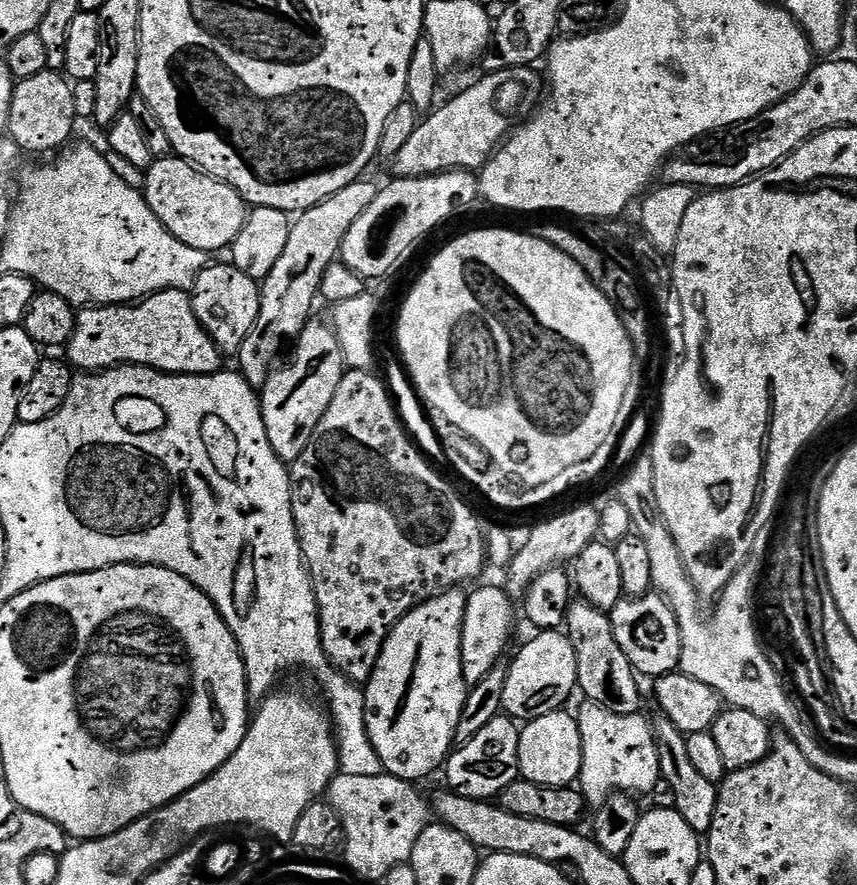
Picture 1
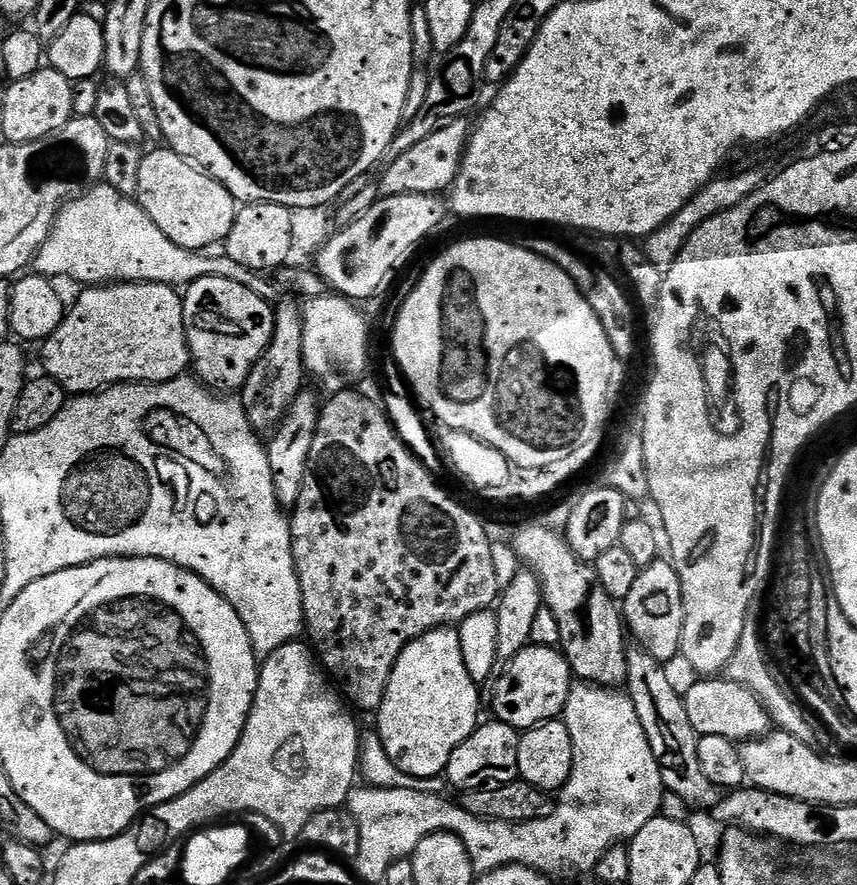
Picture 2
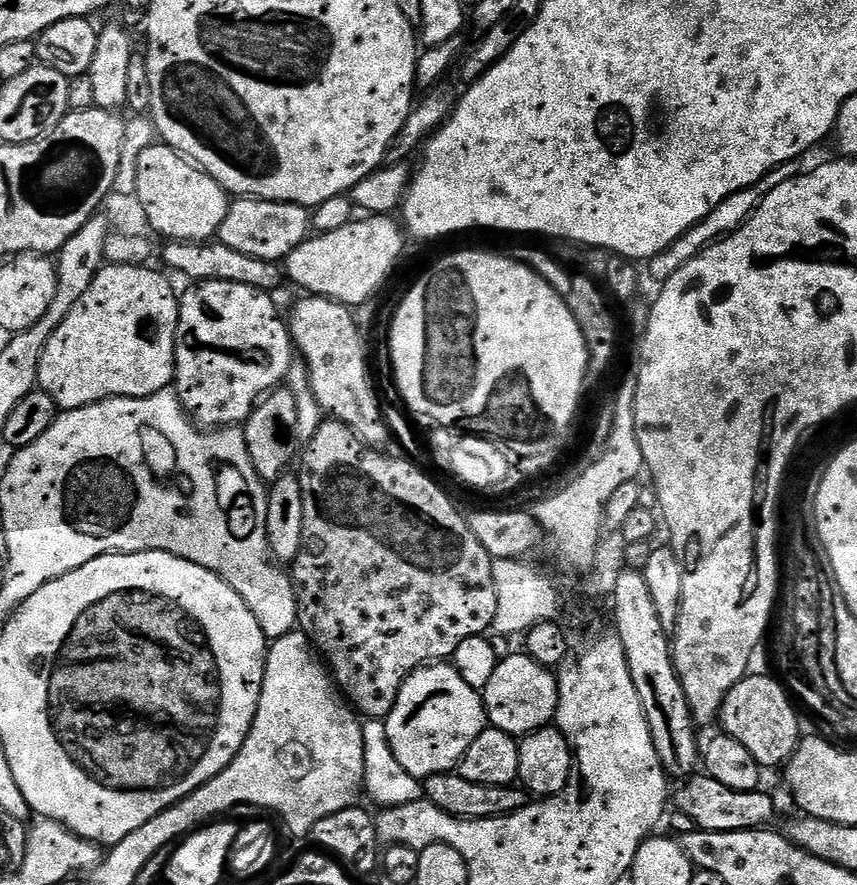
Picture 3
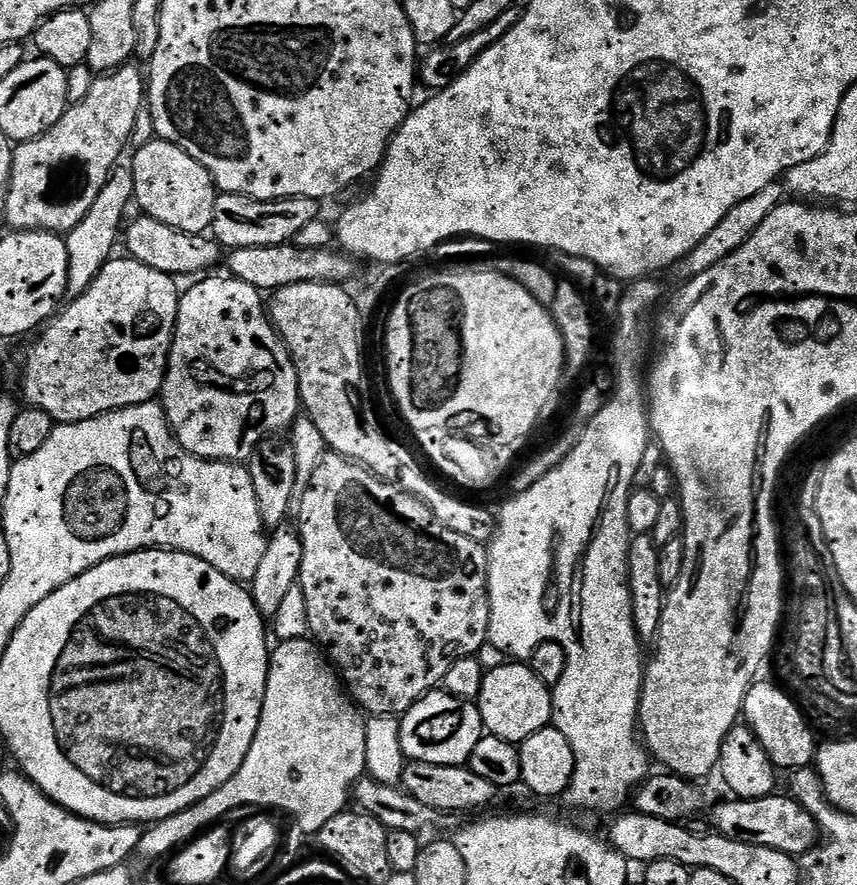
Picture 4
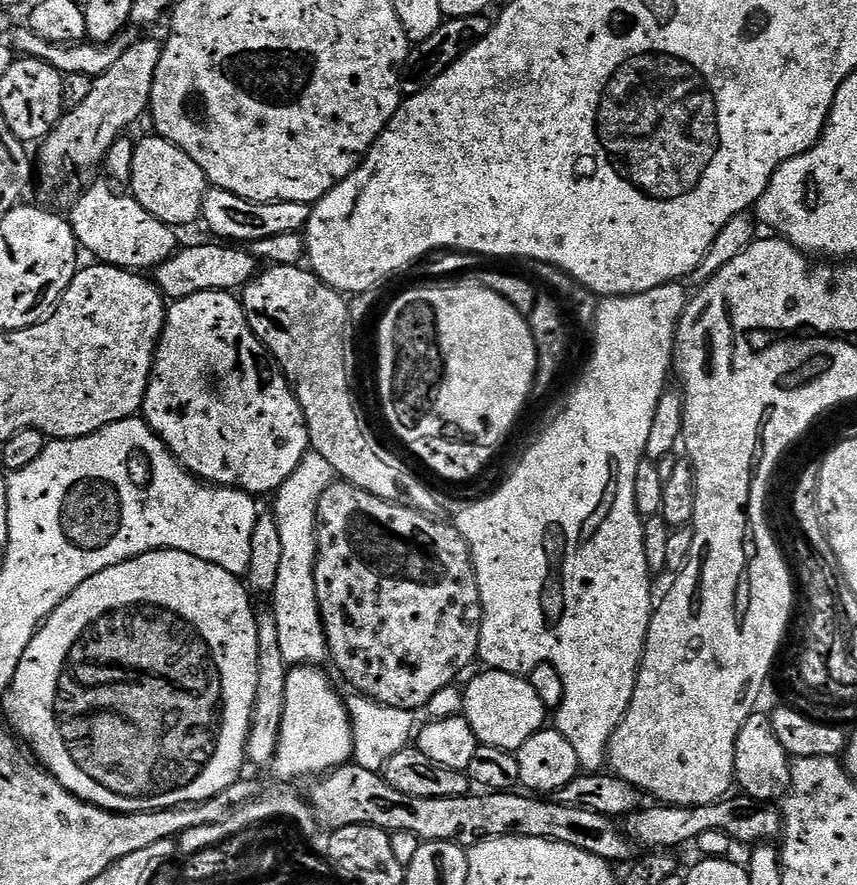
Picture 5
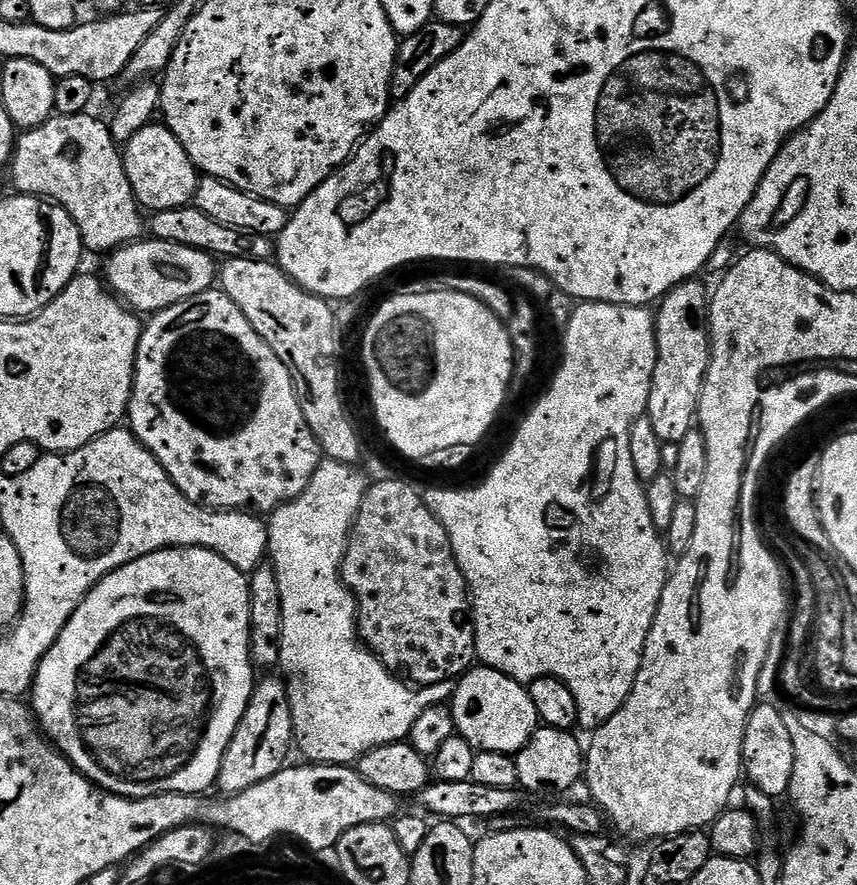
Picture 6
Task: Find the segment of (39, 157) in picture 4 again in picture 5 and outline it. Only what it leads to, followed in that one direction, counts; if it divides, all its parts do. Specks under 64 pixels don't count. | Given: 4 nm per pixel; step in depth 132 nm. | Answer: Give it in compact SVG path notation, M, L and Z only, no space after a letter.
M161 41L132 42L122 58L105 73L93 79L93 90L78 106L65 111L50 135L39 145L38 184L56 192L79 168L96 168L108 159L114 142L129 131L128 127L147 113L152 99L154 74L160 61Z

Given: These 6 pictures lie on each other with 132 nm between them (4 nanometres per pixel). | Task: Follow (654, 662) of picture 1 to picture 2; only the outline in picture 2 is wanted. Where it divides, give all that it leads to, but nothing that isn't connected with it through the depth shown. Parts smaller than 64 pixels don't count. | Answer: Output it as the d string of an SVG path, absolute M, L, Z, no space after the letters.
M657 558L650 566L640 570L634 590L630 590L630 594L622 601L622 615L631 639L642 651L661 662L677 659L684 625L684 595L672 563Z

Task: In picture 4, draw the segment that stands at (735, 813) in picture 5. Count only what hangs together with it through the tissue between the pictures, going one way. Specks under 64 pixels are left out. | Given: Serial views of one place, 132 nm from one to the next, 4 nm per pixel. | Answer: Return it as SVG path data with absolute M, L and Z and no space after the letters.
M773 794L766 798L753 800L737 800L728 798L710 815L715 831L726 838L734 838L738 842L770 846L770 850L782 850L782 854L793 858L803 858L818 843L818 825L816 819L791 795Z

